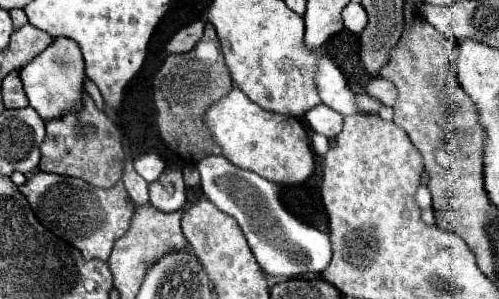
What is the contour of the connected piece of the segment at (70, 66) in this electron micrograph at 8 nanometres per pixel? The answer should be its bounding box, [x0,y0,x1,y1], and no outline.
[20,38,84,122]

